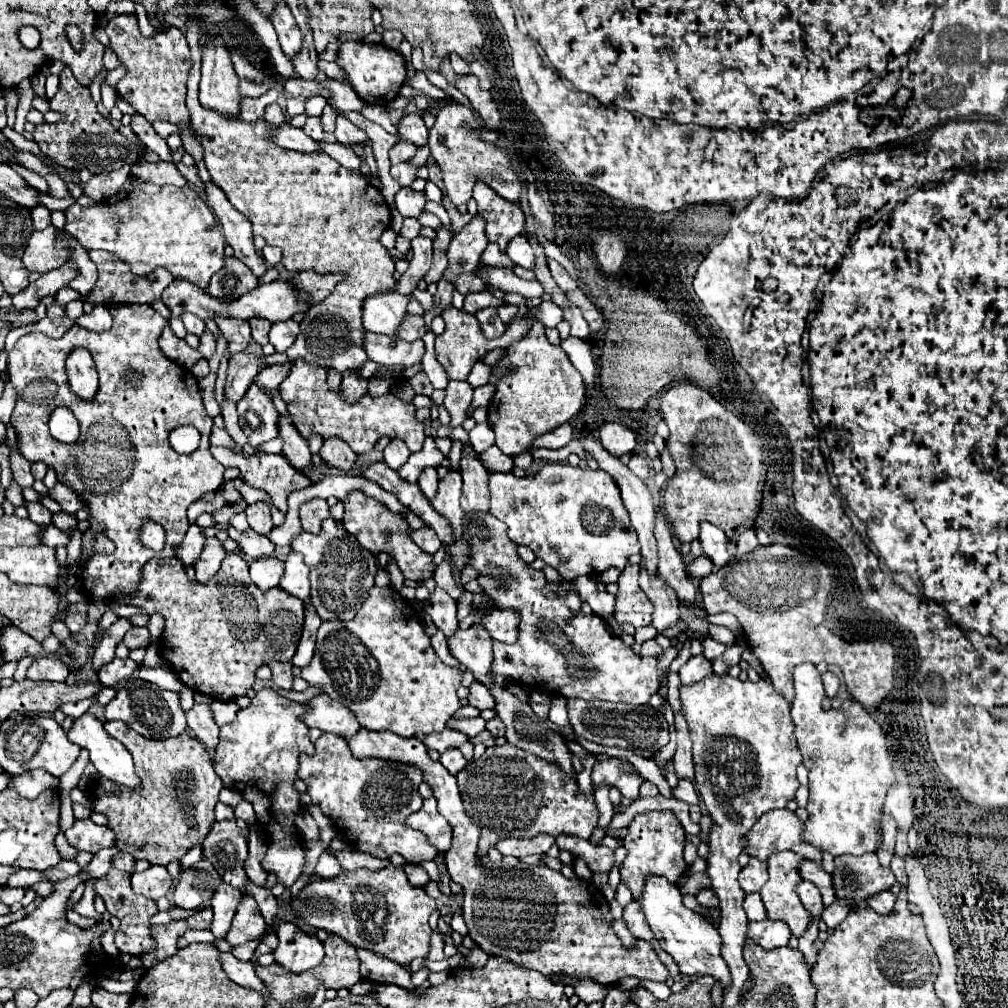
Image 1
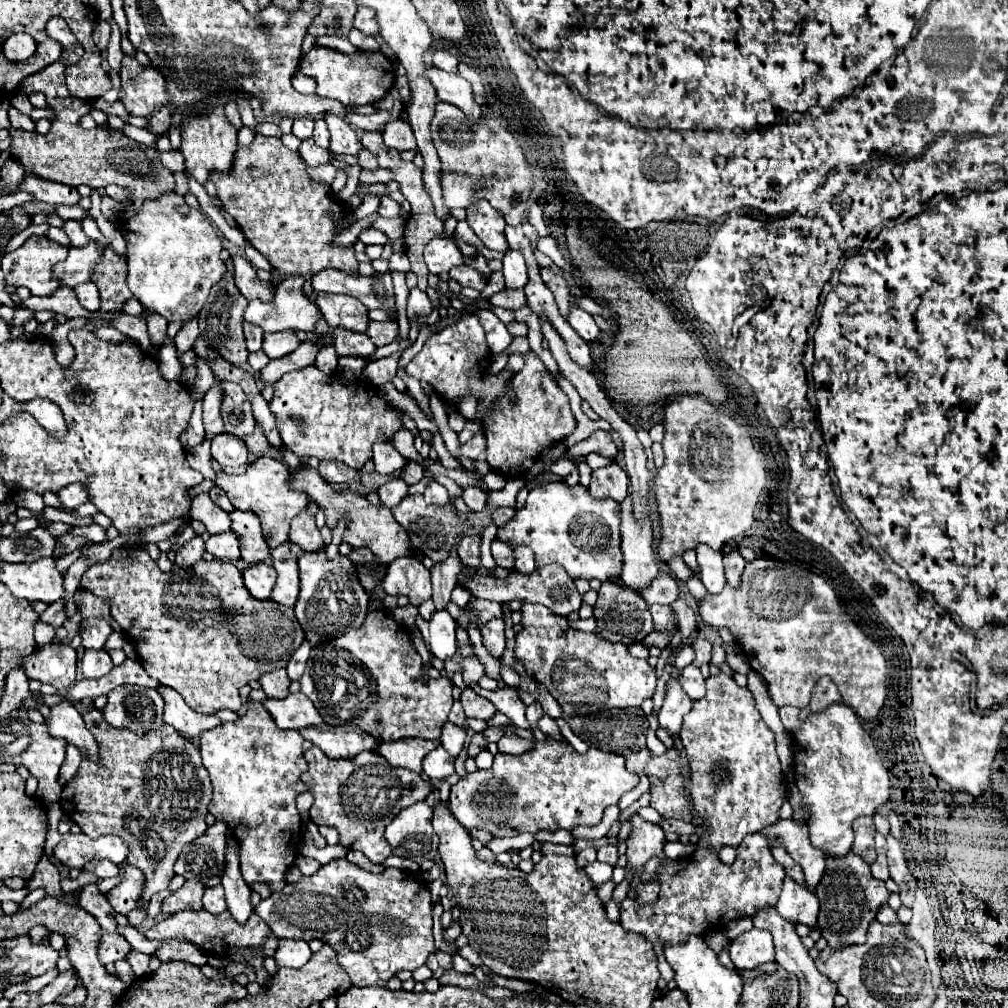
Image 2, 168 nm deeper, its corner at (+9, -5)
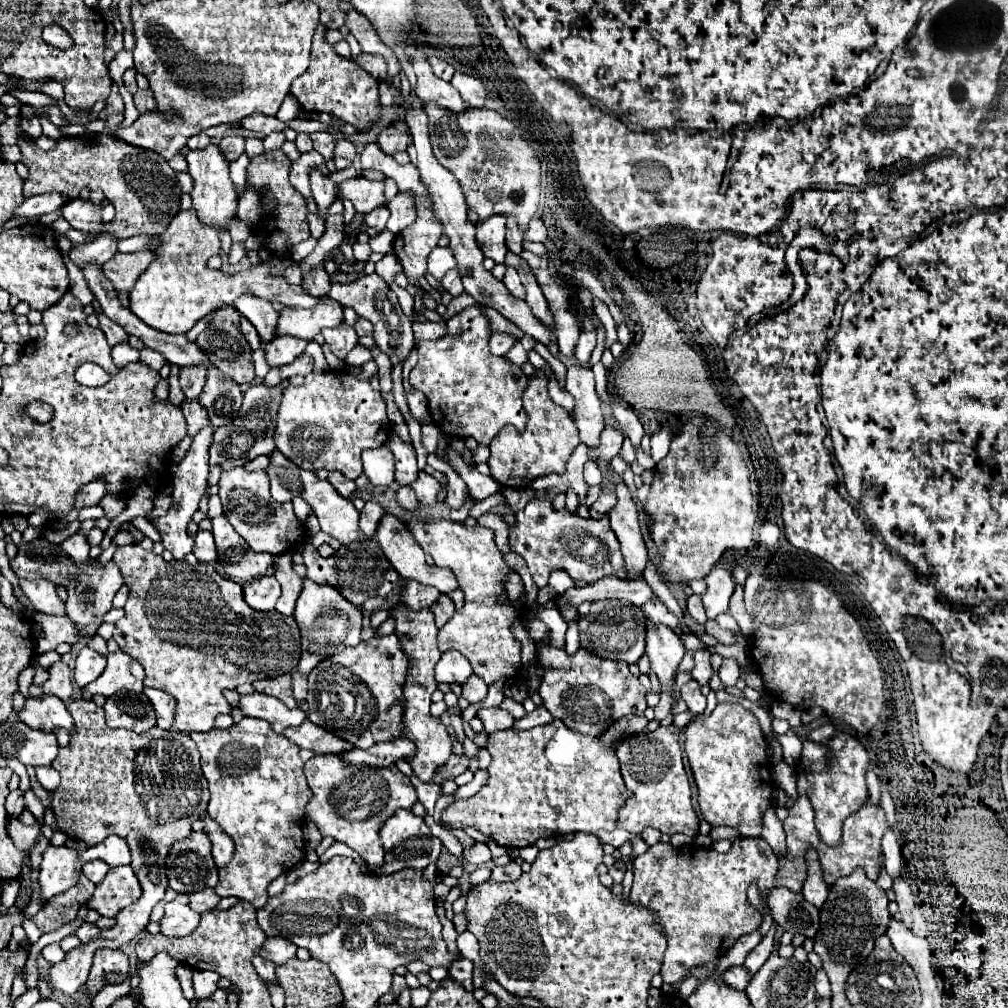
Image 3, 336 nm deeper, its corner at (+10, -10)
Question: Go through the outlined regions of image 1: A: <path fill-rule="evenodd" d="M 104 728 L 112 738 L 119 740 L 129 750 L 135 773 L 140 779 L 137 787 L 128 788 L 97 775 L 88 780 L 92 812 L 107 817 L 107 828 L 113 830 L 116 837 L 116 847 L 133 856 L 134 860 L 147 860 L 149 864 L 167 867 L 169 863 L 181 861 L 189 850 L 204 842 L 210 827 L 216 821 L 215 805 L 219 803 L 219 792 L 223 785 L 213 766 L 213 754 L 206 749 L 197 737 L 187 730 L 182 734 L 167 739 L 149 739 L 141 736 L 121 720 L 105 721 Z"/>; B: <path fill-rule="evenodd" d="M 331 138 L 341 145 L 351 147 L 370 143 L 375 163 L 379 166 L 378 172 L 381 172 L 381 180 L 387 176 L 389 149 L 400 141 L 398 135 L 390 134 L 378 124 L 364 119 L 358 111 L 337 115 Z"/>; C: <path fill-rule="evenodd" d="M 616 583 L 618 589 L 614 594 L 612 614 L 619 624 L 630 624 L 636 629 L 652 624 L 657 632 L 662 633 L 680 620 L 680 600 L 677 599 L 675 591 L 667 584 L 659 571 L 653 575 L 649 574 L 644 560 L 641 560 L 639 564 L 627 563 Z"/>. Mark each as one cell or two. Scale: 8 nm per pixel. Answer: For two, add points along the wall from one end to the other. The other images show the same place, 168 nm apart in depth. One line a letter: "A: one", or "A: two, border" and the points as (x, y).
A: one
B: two, border (342, 114), (364, 131), (369, 142)
C: two, border (638, 564), (639, 575), (637, 583), (652, 604), (652, 623)

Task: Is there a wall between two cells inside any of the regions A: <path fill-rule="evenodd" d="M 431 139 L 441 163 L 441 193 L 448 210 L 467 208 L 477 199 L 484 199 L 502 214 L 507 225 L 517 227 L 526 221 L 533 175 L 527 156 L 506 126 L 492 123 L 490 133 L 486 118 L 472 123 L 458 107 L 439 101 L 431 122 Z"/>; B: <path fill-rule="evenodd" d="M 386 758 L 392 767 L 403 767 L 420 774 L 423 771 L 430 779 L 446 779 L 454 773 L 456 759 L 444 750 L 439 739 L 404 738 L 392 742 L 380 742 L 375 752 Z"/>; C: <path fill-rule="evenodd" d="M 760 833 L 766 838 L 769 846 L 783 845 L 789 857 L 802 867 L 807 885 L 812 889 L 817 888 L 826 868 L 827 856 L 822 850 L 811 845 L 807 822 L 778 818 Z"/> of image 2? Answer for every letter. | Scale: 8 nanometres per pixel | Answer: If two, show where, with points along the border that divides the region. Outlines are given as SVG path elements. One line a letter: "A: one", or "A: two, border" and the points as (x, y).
A: one
B: two, border (441, 744), (423, 759), (422, 770)
C: one

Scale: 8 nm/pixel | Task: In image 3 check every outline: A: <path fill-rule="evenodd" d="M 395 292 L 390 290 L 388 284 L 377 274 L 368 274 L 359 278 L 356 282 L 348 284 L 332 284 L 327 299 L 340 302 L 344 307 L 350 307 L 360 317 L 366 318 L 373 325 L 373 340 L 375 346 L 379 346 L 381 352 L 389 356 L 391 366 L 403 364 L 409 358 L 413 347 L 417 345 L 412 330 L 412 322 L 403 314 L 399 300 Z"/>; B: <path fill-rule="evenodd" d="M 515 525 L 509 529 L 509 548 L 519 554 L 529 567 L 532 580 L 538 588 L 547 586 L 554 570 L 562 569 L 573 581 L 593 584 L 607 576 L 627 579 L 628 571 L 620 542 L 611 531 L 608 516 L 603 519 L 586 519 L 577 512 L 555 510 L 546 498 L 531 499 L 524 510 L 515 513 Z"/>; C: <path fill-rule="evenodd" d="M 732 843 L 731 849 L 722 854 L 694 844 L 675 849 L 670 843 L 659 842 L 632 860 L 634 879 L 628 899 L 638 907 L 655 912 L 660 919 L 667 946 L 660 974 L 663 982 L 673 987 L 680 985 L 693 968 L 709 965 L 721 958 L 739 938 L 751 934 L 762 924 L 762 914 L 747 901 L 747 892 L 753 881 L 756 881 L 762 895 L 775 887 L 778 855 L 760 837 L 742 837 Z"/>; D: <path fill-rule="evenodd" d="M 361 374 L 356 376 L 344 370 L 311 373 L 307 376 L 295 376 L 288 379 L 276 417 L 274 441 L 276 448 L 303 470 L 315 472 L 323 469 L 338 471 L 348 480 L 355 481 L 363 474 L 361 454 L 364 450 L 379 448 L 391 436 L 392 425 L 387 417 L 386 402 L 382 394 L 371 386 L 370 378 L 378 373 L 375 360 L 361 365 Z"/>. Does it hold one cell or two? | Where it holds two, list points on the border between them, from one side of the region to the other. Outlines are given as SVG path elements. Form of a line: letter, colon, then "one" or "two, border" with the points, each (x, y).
A: one
B: one
C: one
D: one

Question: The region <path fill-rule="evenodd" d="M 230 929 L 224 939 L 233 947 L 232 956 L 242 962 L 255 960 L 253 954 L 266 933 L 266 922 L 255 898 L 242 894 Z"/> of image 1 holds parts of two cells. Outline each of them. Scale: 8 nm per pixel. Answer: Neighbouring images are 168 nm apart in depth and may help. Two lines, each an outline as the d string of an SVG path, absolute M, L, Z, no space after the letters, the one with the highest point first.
M242 894L230 929L224 939L232 947L260 939L266 933L266 922L255 898Z
M253 939L253 941L250 942L245 942L243 944L240 944L238 946L233 946L231 948L231 954L234 956L235 959L246 962L246 961L252 961L254 959L254 953L255 950L257 949L257 945L259 942L261 942L262 939Z

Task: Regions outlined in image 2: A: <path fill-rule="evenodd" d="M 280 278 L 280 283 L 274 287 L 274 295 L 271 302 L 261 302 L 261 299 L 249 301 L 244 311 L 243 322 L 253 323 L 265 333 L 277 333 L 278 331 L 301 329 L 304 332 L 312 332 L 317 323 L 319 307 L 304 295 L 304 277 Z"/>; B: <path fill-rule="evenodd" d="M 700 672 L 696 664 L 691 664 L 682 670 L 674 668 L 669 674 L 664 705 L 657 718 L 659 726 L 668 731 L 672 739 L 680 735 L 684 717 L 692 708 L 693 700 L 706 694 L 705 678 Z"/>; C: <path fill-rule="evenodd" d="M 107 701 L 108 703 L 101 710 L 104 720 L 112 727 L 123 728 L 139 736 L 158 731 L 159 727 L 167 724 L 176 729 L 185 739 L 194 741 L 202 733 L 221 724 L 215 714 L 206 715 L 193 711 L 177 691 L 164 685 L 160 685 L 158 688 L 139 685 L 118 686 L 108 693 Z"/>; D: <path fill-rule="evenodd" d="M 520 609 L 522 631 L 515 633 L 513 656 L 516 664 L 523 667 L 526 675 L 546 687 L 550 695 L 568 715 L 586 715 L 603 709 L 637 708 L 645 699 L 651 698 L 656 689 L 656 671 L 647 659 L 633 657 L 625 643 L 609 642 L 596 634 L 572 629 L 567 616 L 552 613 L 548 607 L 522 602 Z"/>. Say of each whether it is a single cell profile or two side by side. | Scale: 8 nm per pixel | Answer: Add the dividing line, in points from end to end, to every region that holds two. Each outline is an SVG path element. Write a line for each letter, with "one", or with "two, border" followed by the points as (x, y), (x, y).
A: one
B: two, border (680, 670), (678, 683), (683, 692), (693, 699)
C: two, border (157, 688), (164, 701), (162, 720), (165, 723)
D: one

